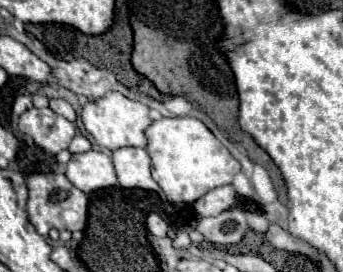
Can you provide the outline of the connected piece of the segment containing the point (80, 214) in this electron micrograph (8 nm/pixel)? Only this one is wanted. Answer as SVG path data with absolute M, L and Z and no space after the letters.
M57 172L57 174L29 174L25 176L27 186L29 186L29 202L27 202L27 212L29 212L29 220L35 224L37 232L41 236L47 236L47 232L51 228L57 230L83 230L87 224L87 196L75 188L65 174Z

